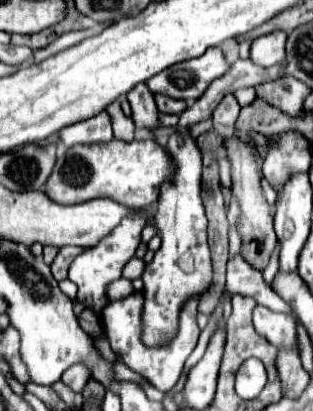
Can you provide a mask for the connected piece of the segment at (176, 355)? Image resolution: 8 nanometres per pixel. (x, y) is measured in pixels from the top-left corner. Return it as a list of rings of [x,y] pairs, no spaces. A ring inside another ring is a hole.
[[[132,293],[132,295],[122,297],[122,299],[108,299],[108,303],[102,309],[102,323],[104,323],[106,337],[112,345],[112,351],[124,361],[126,367],[130,367],[132,371],[146,377],[150,381],[150,385],[154,385],[162,393],[170,391],[176,385],[188,355],[194,351],[194,347],[198,343],[200,329],[198,329],[198,323],[196,323],[196,305],[198,305],[196,301],[188,301],[186,307],[180,311],[180,333],[172,339],[170,345],[166,345],[166,347],[146,347],[144,343],[140,343],[142,293]]]

